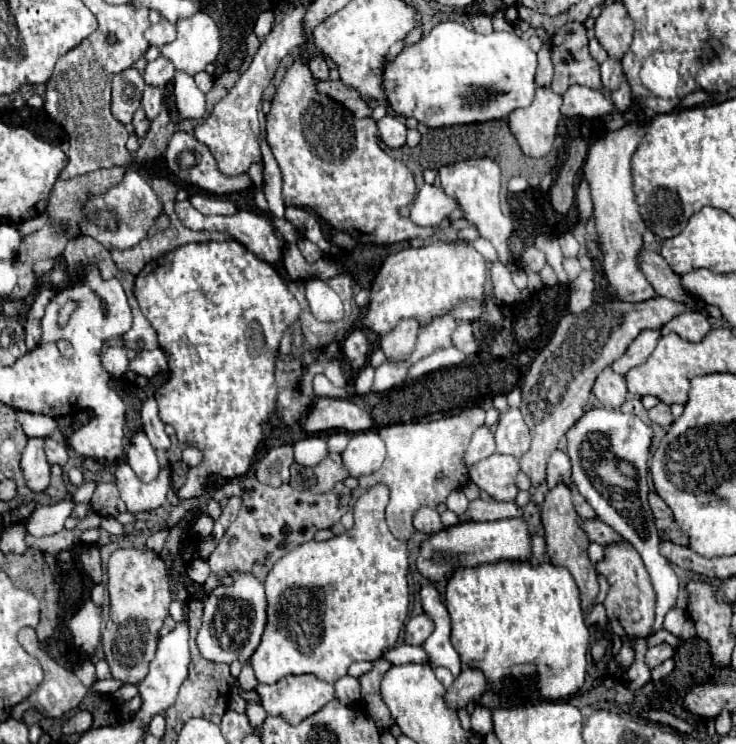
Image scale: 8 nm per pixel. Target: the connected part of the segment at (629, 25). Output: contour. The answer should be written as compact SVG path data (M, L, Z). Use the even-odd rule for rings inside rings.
M623 2L605 4L595 22L595 34L611 58L621 60L633 40L633 20Z

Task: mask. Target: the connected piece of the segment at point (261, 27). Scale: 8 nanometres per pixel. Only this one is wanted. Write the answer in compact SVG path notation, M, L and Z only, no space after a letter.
M263 12L263 16L259 16L257 24L255 24L255 34L257 38L265 38L269 32L271 32L271 26L273 26L273 20L275 20L275 14L273 12Z

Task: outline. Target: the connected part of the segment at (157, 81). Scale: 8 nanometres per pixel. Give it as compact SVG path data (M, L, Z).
M159 56L157 60L153 60L153 62L147 64L147 70L145 70L143 78L145 78L147 84L165 86L167 82L173 80L173 74L175 74L175 66L171 64L171 60Z

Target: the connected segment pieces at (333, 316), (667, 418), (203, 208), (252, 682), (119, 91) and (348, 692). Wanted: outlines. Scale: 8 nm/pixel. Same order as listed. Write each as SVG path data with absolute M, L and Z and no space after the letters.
M309 280L305 284L305 296L311 314L321 322L337 322L343 318L343 302L323 280Z
M659 402L655 408L649 410L649 418L651 418L653 424L659 424L659 426L663 426L663 428L669 428L669 426L675 422L669 406L663 404L663 402Z
M197 193L189 197L189 202L201 212L201 214L221 214L221 216L231 216L237 212L235 204L229 199L205 193Z
M245 664L243 666L243 670L241 670L241 674L237 676L237 682L239 682L239 686L247 692L247 690L255 690L257 688L257 678L255 678L255 672L253 672L253 668L249 666L249 664Z
M127 68L113 78L113 102L111 112L121 124L131 124L135 110L141 104L145 82L135 68Z
M349 675L340 678L335 683L335 692L337 692L337 700L341 704L350 707L358 707L359 701L361 700L360 695L360 684L357 678Z

